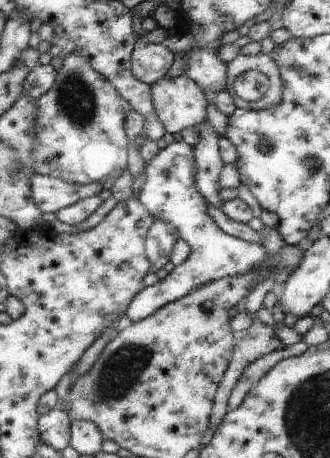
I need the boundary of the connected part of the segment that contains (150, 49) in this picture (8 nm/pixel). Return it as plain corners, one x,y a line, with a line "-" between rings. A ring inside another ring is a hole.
144,36
137,37
131,61
132,70
139,81
151,86
169,73
175,55
161,43
147,43

